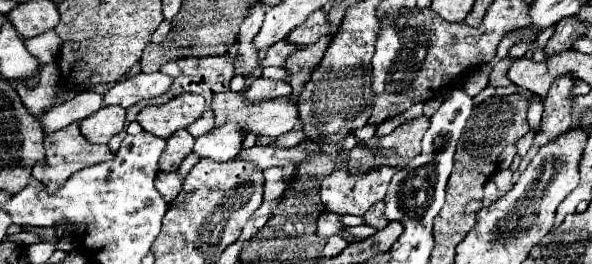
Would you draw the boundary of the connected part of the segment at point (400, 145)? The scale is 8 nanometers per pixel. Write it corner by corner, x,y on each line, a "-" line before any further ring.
421,115
409,123
399,125
393,133
385,137
371,137
369,141
357,143
355,149
351,151
351,173
363,173
363,171
369,171
371,167
381,167
381,165
389,165
389,167
407,165
413,157
421,153
421,139
427,129
429,129
429,117

